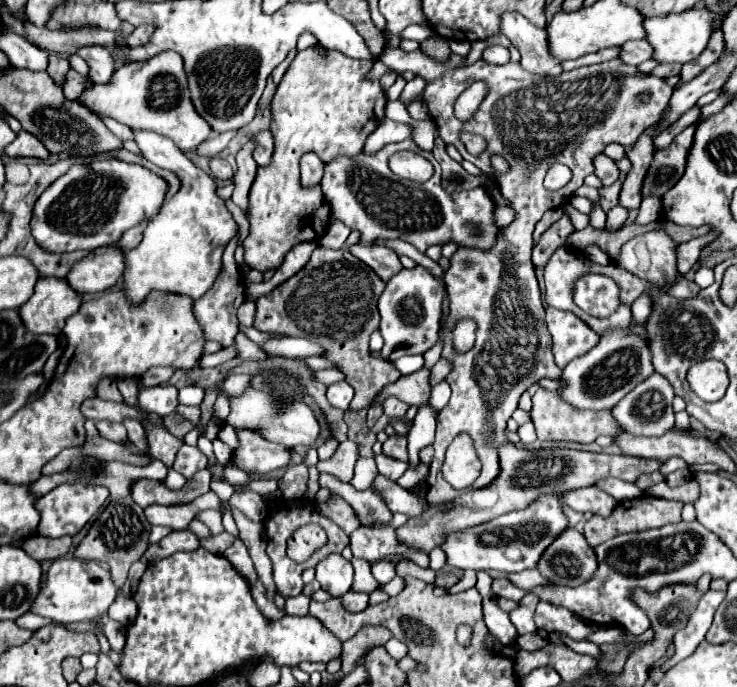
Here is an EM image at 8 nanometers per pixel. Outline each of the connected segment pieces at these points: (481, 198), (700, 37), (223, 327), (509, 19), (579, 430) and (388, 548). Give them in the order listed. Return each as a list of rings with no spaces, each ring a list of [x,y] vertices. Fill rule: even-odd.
[[[414,141],[384,145],[372,157],[336,157],[326,165],[320,185],[332,215],[346,227],[358,229],[364,243],[370,243],[376,237],[398,237],[412,243],[422,253],[430,245],[444,243],[456,243],[458,247],[470,249],[492,249],[492,245],[496,245],[496,235],[500,235],[500,227],[494,225],[494,201],[490,199],[488,191],[484,187],[476,187],[470,191],[446,193],[440,185],[440,165],[436,163],[434,155],[418,149]],[[402,149],[412,149],[424,155],[434,165],[434,175],[426,183],[402,179],[388,169],[388,157]],[[466,221],[478,223],[482,227],[482,233],[474,235],[472,229],[464,227]]]
[[[706,7],[700,9],[688,9],[678,15],[668,15],[668,17],[652,17],[644,19],[644,31],[646,31],[646,41],[650,41],[654,53],[652,59],[666,65],[666,63],[686,63],[694,61],[704,47],[708,45],[710,33],[716,27],[716,15],[708,11]]]
[[[240,231],[236,233],[236,237],[232,237],[232,241],[228,241],[228,245],[224,249],[222,271],[216,277],[212,289],[194,301],[194,317],[196,317],[196,321],[204,333],[204,339],[206,341],[218,341],[224,347],[230,347],[234,341],[234,335],[238,333],[236,309],[244,303],[244,279],[242,279],[242,273],[234,261],[234,251],[238,247],[238,239],[240,239]]]
[[[506,11],[500,17],[500,33],[520,51],[520,65],[536,75],[560,75],[560,61],[548,53],[546,29],[532,25],[524,15]]]
[[[540,387],[532,397],[532,423],[536,425],[538,439],[542,441],[576,441],[592,443],[600,435],[616,437],[616,421],[612,421],[612,411],[590,411],[590,409],[572,409],[556,391]]]
[[[358,527],[350,535],[350,543],[352,543],[354,557],[362,557],[370,563],[382,559],[384,555],[400,553],[400,555],[406,555],[408,559],[412,559],[414,563],[418,563],[420,567],[424,567],[424,565],[428,567],[428,555],[422,551],[414,551],[414,549],[406,549],[406,547],[398,545],[392,527],[386,527],[386,529]]]

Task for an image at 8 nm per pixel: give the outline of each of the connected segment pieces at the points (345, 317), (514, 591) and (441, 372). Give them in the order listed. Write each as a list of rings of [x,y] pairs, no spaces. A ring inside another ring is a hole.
[[[318,247],[308,265],[298,271],[294,277],[284,281],[266,297],[256,301],[256,321],[254,327],[266,333],[282,333],[288,337],[306,337],[310,341],[320,343],[326,349],[326,357],[332,359],[340,371],[344,371],[346,381],[354,387],[356,395],[350,403],[352,411],[366,409],[380,393],[380,389],[388,383],[394,383],[400,373],[394,369],[392,363],[384,359],[376,359],[370,355],[368,337],[378,329],[378,297],[384,291],[380,277],[364,263],[360,263],[350,251],[346,249],[326,249]],[[326,285],[334,285],[326,293],[336,293],[338,297],[320,301],[320,291]]]
[[[496,577],[492,581],[492,593],[498,595],[498,597],[506,597],[506,599],[512,599],[512,601],[520,601],[526,591],[524,589],[518,589],[510,579],[506,577]]]
[[[440,359],[434,367],[432,367],[432,375],[430,375],[430,387],[432,385],[438,385],[446,375],[450,373],[450,365],[448,365],[448,361],[444,361],[444,359]]]

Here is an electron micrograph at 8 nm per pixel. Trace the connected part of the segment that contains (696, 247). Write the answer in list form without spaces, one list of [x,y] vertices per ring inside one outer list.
[[[708,233],[706,237],[698,237],[698,239],[690,239],[682,245],[676,247],[676,259],[678,259],[678,273],[680,275],[688,275],[692,265],[698,261],[698,255],[700,255],[700,247],[704,243],[708,243],[712,239],[712,235]]]

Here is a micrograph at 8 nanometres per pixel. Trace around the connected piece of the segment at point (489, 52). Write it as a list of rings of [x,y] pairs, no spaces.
[[[492,45],[492,47],[488,47],[488,49],[482,53],[482,59],[488,61],[488,63],[498,63],[498,65],[502,65],[502,63],[508,63],[508,61],[510,61],[510,51],[504,49],[504,47]]]

